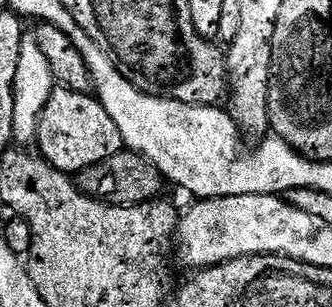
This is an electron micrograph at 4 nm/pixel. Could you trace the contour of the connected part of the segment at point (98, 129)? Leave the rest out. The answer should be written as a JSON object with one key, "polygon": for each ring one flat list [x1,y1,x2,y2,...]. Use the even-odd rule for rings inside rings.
{"polygon":[[69,89,55,92,51,104,42,113,37,144,41,156,54,169,71,175,108,160,125,148,120,129,101,101,91,94]]}

